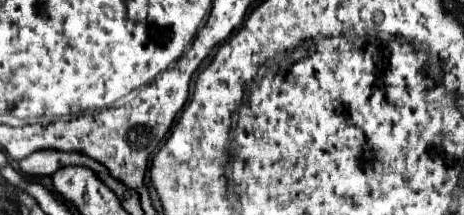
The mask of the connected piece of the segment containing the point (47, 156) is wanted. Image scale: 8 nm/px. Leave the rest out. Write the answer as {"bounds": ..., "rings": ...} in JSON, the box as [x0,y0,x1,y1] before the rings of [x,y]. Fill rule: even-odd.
{"bounds":[20,152,60,176],"rings":[[[34,152],[34,154],[26,156],[26,160],[20,160],[20,168],[26,174],[50,176],[60,168],[58,152]]]}

